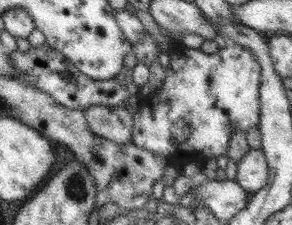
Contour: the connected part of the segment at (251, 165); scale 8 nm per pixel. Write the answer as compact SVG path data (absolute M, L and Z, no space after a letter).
M250 149L238 161L236 183L250 193L263 189L269 183L269 170L263 150Z

